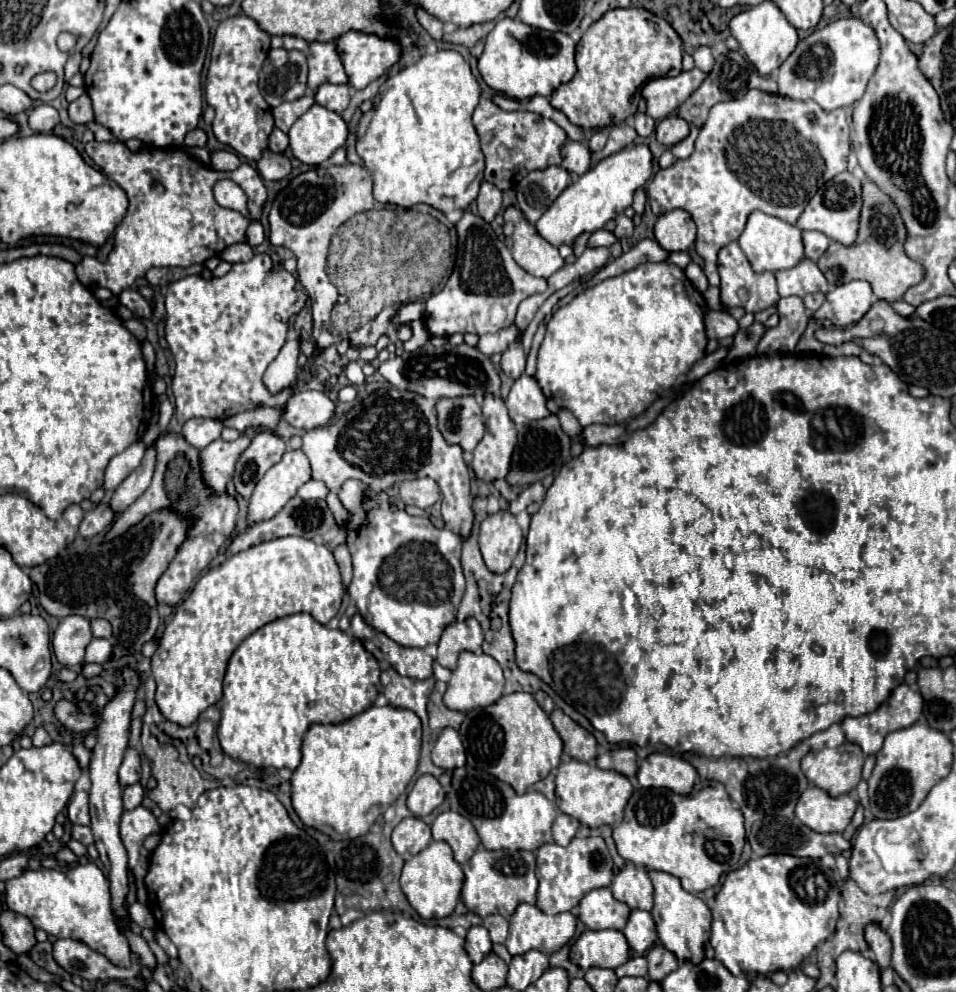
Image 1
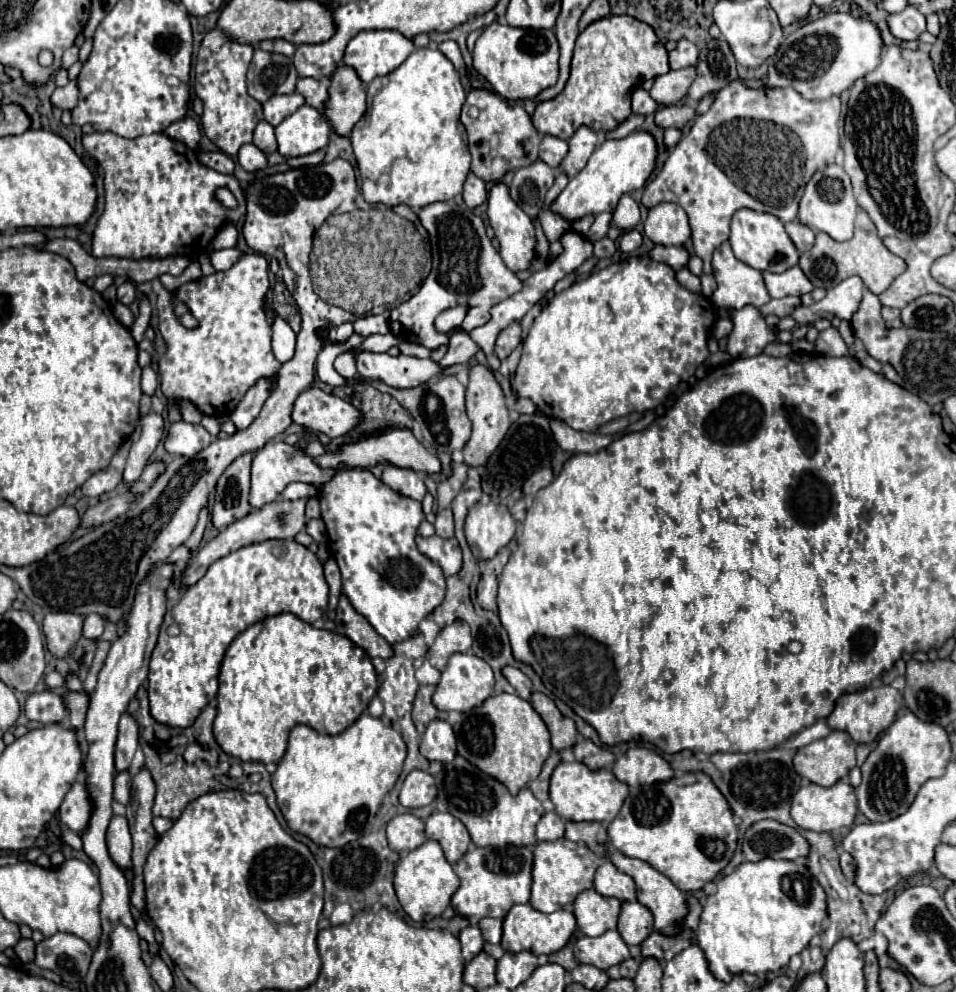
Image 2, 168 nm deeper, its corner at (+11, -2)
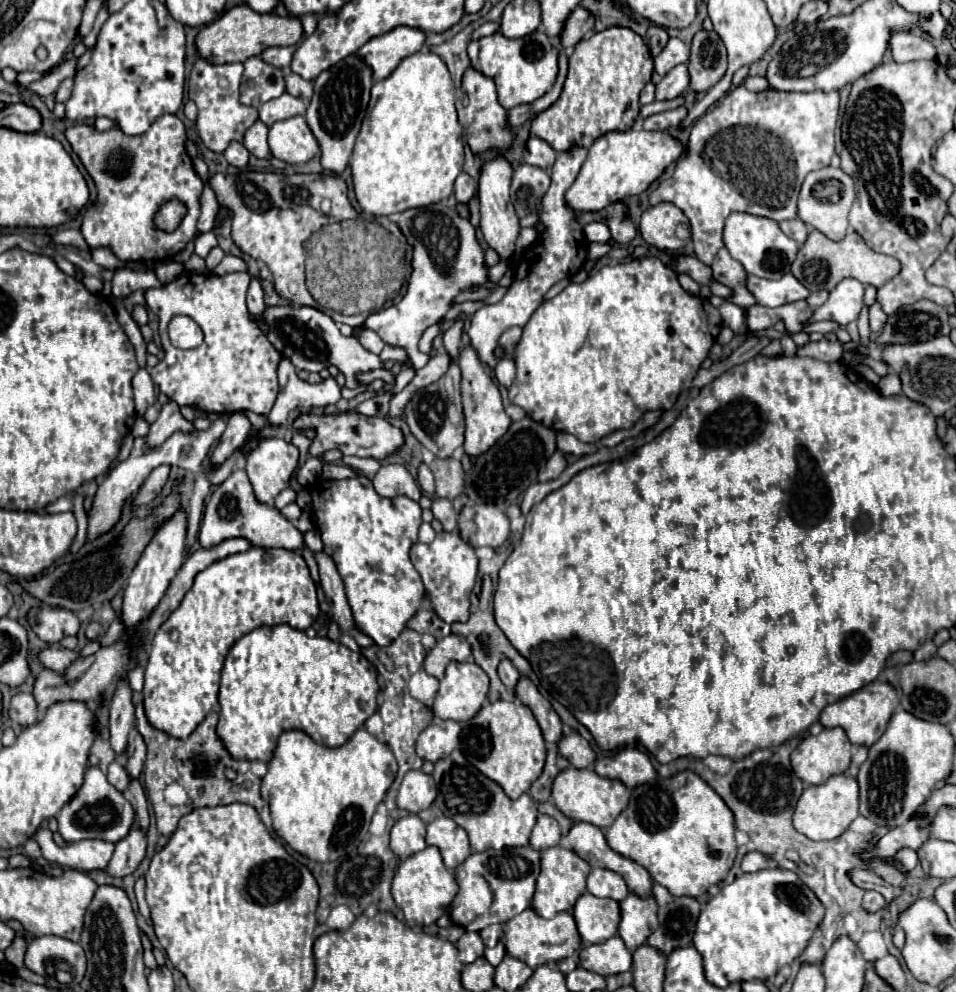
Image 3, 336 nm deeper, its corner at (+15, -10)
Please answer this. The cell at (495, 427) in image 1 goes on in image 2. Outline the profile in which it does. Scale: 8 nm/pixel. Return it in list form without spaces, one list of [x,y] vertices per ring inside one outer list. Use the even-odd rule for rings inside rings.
[[[476,363],[470,367],[470,381],[466,387],[466,412],[468,419],[472,421],[472,437],[464,445],[464,463],[470,467],[480,467],[488,461],[488,455],[492,455],[492,451],[500,445],[510,427],[506,397],[498,381],[494,379],[492,369],[486,365]]]

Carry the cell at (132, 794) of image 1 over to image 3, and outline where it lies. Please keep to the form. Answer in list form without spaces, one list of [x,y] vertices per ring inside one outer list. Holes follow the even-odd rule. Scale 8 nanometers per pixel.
[[[112,761],[112,763],[108,765],[108,781],[110,781],[110,783],[112,783],[120,793],[124,793],[124,791],[128,789],[130,779],[128,779],[126,769],[122,767],[120,761]]]

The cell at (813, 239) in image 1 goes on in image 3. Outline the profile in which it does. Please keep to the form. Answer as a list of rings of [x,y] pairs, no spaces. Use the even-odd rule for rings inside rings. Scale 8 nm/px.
[[[800,219],[782,221],[782,223],[780,223],[780,229],[782,229],[790,239],[794,239],[798,245],[804,245],[804,239],[808,237],[808,227],[806,227]]]

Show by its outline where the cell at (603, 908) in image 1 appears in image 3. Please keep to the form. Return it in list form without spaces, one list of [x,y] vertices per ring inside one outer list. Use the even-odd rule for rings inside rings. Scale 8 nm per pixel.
[[[584,893],[574,905],[574,919],[582,939],[588,943],[604,943],[618,931],[620,907],[618,901]]]

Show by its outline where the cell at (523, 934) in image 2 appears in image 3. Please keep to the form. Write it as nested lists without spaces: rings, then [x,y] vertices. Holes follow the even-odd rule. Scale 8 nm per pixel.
[[[526,909],[504,923],[504,935],[506,935],[508,955],[524,961],[532,969],[548,961],[560,961],[564,957],[570,957],[580,947],[580,935],[578,935],[578,929],[570,911],[560,911],[556,917],[544,919],[536,915],[532,909]]]

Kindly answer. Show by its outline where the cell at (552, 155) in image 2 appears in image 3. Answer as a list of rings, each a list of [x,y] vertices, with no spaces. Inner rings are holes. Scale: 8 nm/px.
[[[530,137],[526,143],[526,151],[524,151],[524,161],[528,165],[536,165],[540,169],[548,169],[552,167],[552,163],[556,161],[556,151],[552,149],[550,143],[544,143],[544,139],[540,137]]]

